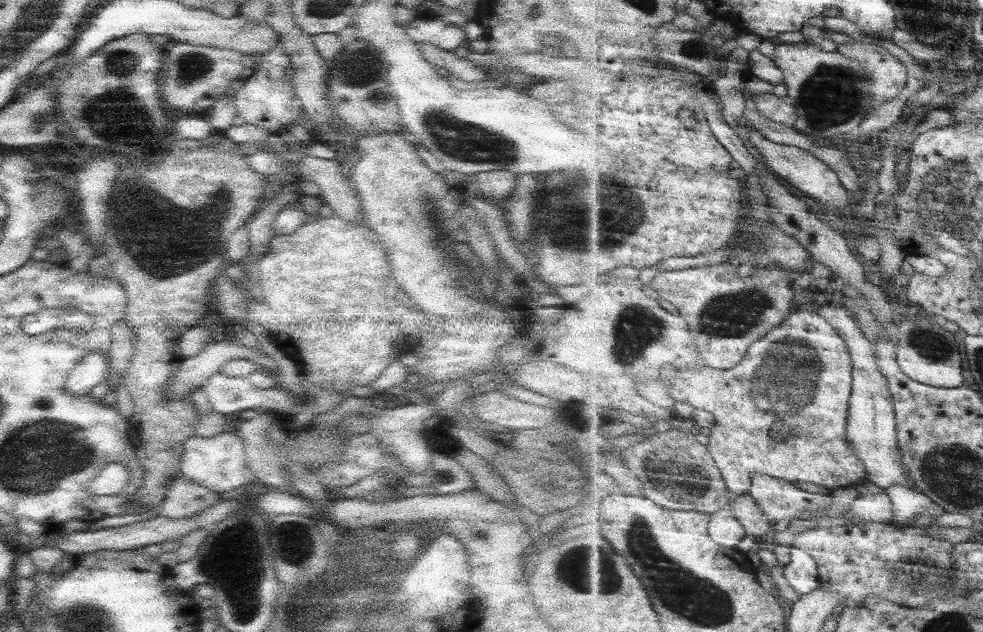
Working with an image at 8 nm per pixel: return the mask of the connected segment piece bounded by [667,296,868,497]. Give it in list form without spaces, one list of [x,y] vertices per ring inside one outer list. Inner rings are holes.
[[[807,296],[801,300],[801,303],[801,310],[796,309],[782,323],[782,326],[775,328],[774,331],[770,331],[762,340],[755,342],[738,366],[730,370],[718,370],[708,365],[704,365],[703,367],[696,365],[692,368],[675,370],[675,375],[667,383],[668,391],[670,391],[670,395],[672,395],[674,401],[692,405],[694,410],[708,410],[708,412],[712,412],[716,416],[718,424],[711,429],[712,434],[709,437],[708,448],[711,448],[712,457],[715,458],[716,465],[719,466],[720,471],[727,480],[727,485],[731,488],[733,497],[749,492],[753,485],[753,476],[755,474],[767,474],[774,478],[792,482],[813,482],[814,484],[820,484],[820,486],[826,487],[828,490],[854,487],[868,479],[868,469],[866,469],[864,461],[858,457],[856,449],[852,447],[851,440],[848,440],[848,428],[850,426],[851,415],[850,400],[852,399],[852,392],[854,392],[852,384],[855,382],[855,362],[850,346],[844,336],[842,336],[839,328],[833,325],[826,317],[822,316],[816,310],[816,305]]]

